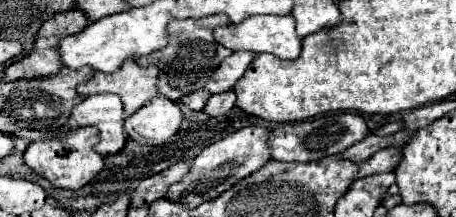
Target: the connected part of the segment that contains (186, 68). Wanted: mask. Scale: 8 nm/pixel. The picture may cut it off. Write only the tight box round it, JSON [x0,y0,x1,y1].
[135,16,231,102]

